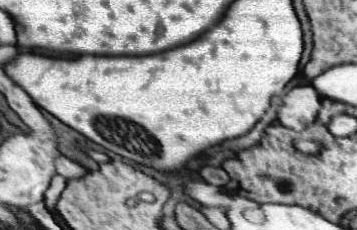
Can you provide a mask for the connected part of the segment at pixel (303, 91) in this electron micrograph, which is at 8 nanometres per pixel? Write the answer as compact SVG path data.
M297 86L293 88L279 106L279 122L291 130L301 132L305 126L313 124L321 110L321 96L313 86Z

